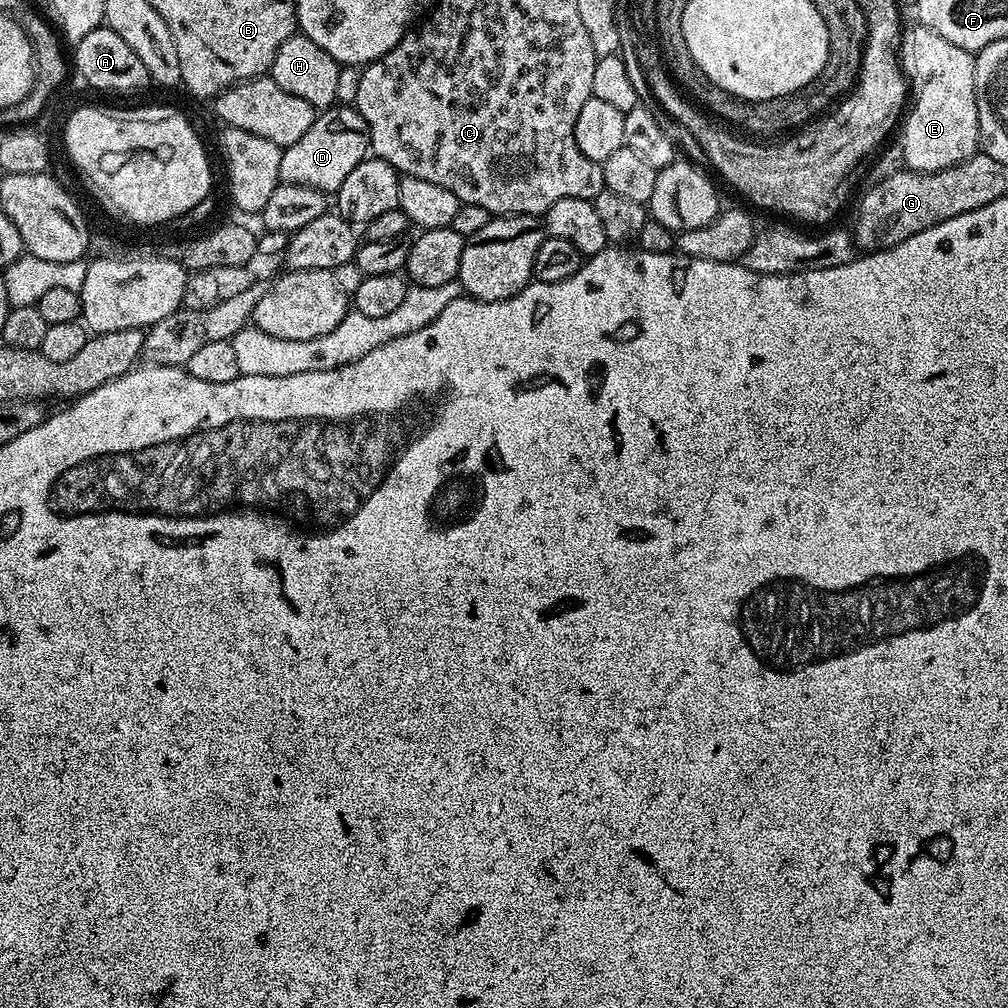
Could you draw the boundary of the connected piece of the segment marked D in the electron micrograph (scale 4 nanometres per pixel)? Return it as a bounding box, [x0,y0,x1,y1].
[280,106,370,194]

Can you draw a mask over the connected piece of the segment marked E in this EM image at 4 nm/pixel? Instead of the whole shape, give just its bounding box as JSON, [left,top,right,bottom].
[898,23,980,172]

